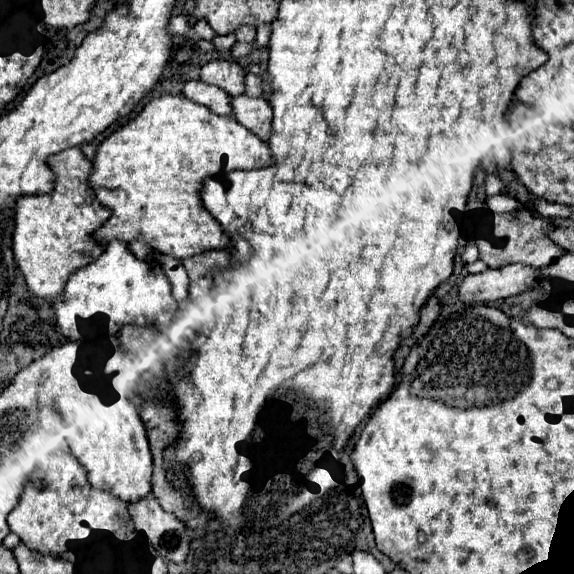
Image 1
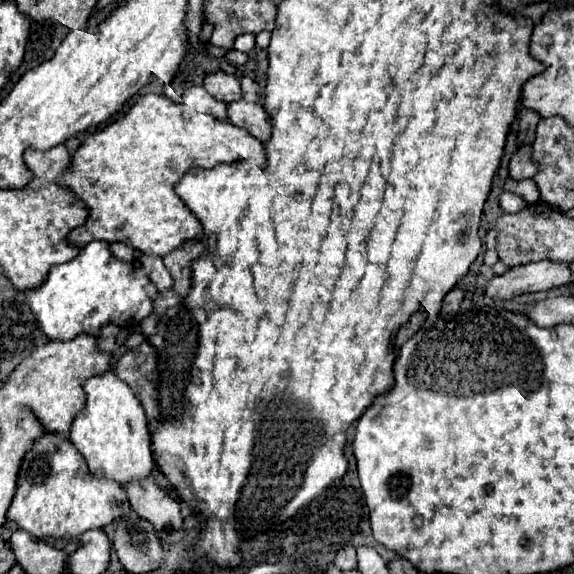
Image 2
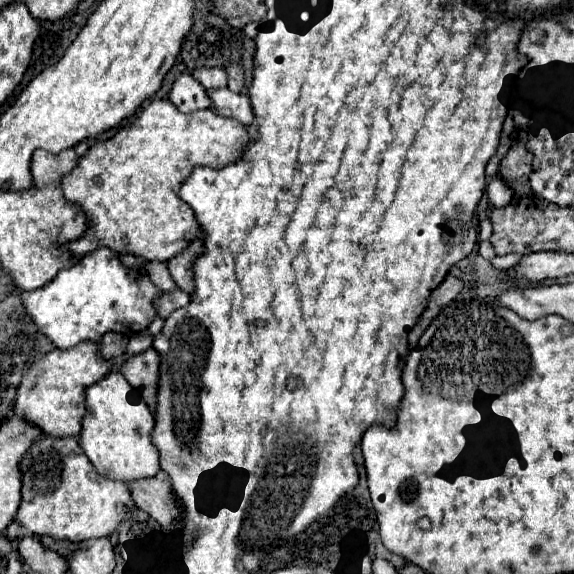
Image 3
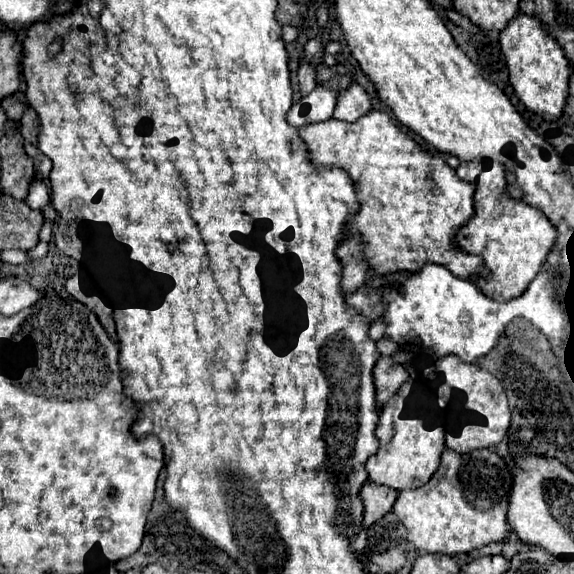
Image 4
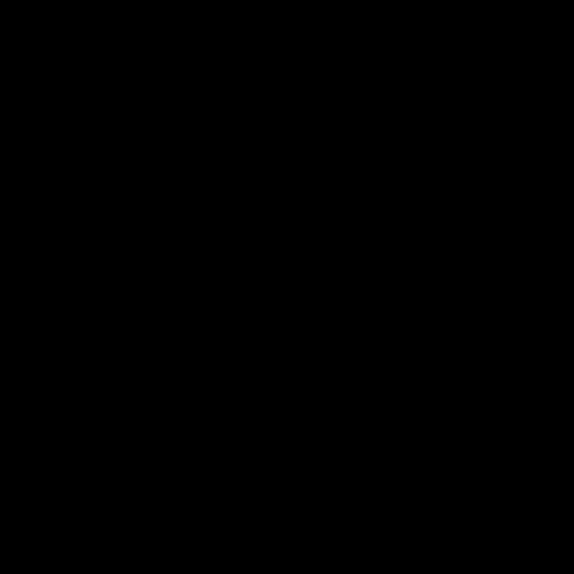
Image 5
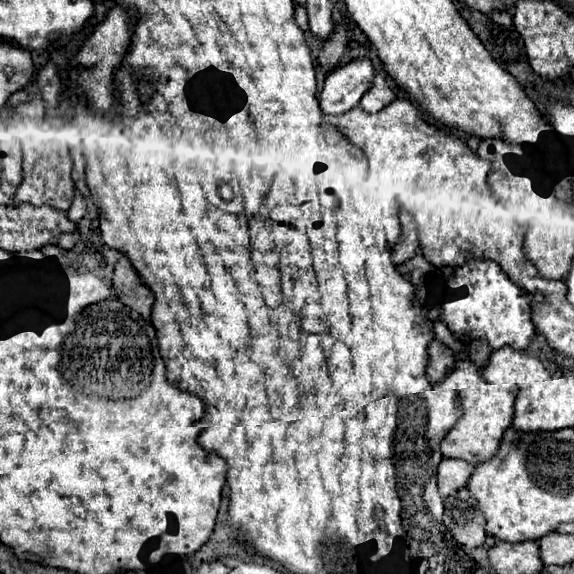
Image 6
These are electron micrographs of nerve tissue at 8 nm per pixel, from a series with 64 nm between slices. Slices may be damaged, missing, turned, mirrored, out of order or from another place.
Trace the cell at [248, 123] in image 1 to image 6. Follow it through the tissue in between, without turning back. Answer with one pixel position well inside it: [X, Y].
[347, 86]

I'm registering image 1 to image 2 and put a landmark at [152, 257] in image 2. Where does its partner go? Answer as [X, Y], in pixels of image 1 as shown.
[168, 258]

